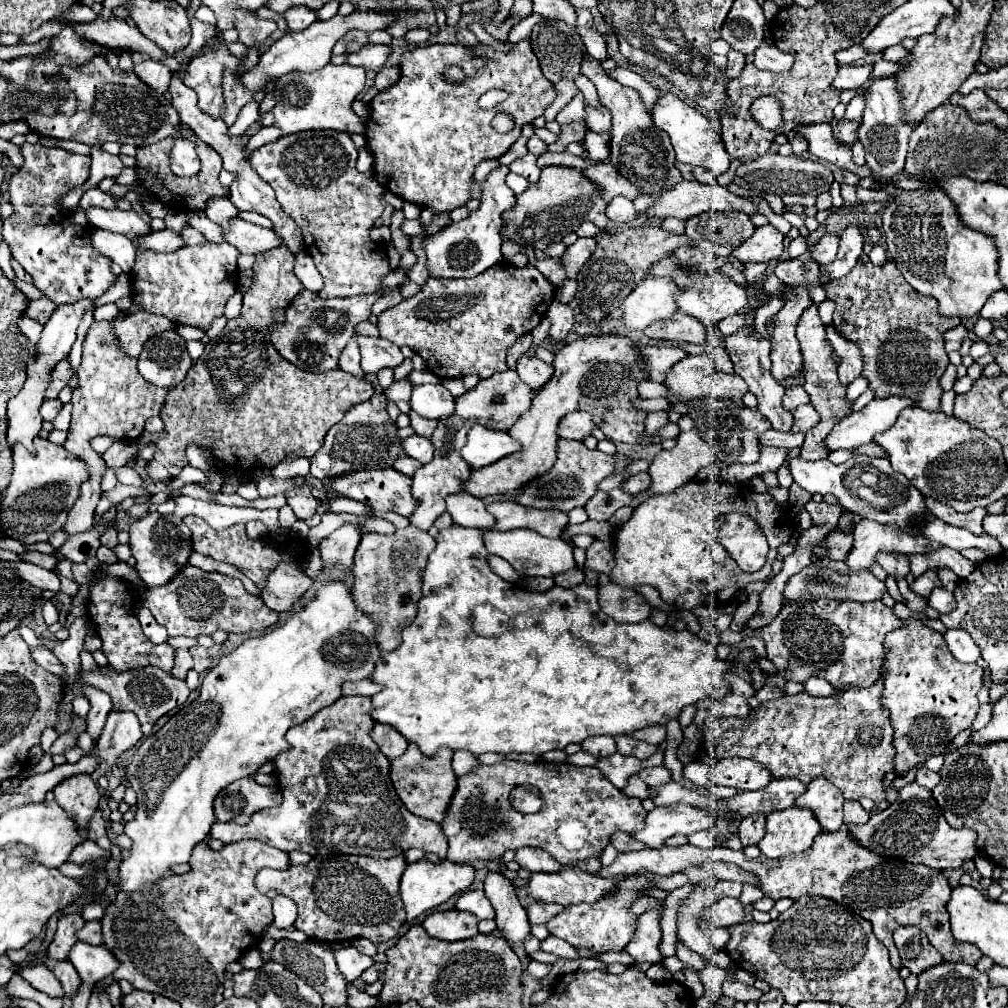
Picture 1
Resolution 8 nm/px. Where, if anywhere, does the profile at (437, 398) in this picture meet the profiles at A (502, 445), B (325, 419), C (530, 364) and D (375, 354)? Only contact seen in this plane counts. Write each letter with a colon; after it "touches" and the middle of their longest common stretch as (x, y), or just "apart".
A: apart
B: apart
C: apart
D: apart

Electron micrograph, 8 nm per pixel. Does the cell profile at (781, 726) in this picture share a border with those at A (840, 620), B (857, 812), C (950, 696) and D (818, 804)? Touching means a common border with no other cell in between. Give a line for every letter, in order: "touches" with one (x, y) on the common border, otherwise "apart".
A: touches (858, 686)
B: touches (851, 799)
C: touches (890, 723)
D: touches (830, 781)

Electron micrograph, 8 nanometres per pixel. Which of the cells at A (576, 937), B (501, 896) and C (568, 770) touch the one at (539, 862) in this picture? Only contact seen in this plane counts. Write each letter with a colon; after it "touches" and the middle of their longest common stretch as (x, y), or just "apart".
A: apart
B: apart
C: touches (544, 851)

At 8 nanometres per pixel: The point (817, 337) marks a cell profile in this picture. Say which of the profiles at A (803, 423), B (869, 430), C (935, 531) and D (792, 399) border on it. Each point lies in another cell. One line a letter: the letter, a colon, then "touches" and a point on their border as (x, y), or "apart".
A: touches (818, 413)
B: touches (830, 432)
C: touches (811, 460)
D: touches (807, 392)

